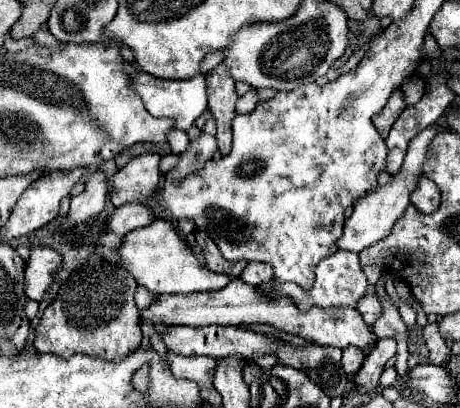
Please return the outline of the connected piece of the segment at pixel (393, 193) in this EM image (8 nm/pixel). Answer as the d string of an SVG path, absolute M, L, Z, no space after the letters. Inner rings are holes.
M437 124L435 126L429 126L427 130L419 132L411 142L409 142L409 150L407 150L407 156L405 156L405 162L399 170L399 174L395 174L391 178L391 182L387 186L379 186L375 192L367 192L363 198L359 198L353 206L353 214L351 218L345 220L345 226L343 226L343 236L337 240L337 246L341 250L349 250L349 252L361 252L363 248L379 242L381 238L385 238L393 224L397 222L397 218L403 214L403 210L409 206L409 194L411 190L415 190L417 186L417 180L419 176L423 174L421 172L421 166L423 166L423 160L427 160L427 150L429 150L429 144L431 140L435 138L437 134Z

